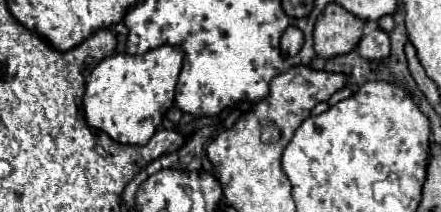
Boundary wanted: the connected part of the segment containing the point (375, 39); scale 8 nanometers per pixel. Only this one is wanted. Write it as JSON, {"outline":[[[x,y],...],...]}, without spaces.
{"outline":[[[374,28],[368,34],[362,36],[360,44],[358,44],[358,54],[364,60],[384,60],[390,56],[390,36],[380,30]]]}

